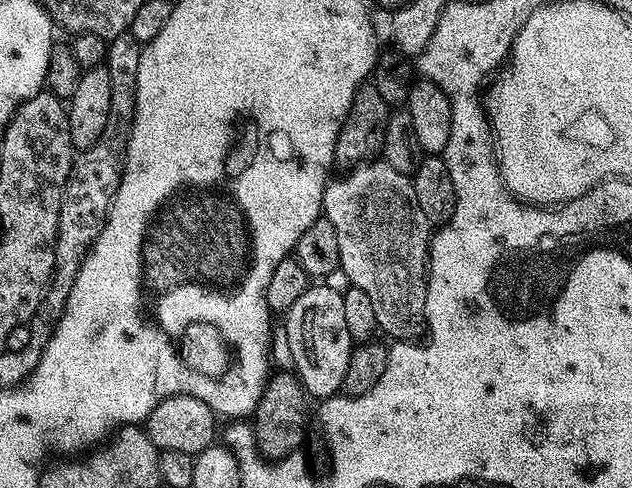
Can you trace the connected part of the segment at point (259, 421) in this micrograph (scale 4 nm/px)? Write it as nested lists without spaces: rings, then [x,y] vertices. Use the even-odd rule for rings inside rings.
[[[286,370],[279,374],[271,373],[267,377],[266,386],[262,389],[258,406],[252,415],[258,452],[267,460],[287,458],[290,454],[299,453],[303,449],[302,441],[306,438],[306,425],[312,422],[311,397],[306,393],[298,375]]]

